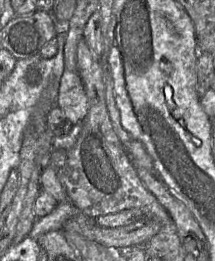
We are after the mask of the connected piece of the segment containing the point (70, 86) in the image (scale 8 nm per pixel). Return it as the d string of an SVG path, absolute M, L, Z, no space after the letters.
M64 70L59 83L56 106L61 108L66 120L73 125L85 119L89 111L89 101L78 72Z

